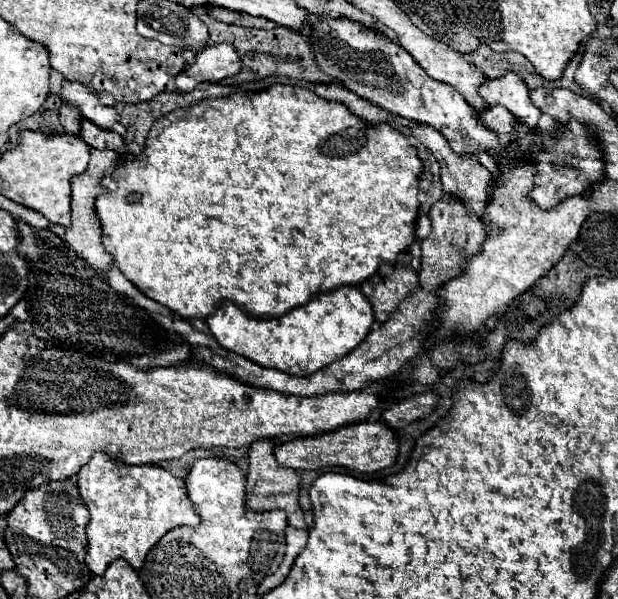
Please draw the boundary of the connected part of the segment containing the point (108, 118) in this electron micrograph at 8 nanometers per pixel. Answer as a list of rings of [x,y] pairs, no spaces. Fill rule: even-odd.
[[[63,81],[63,87],[59,91],[59,97],[65,105],[71,105],[75,109],[81,111],[81,115],[89,121],[93,121],[97,127],[103,129],[111,129],[119,117],[113,111],[113,107],[105,107],[95,95],[93,89],[83,85],[83,83],[71,83],[71,81]]]

